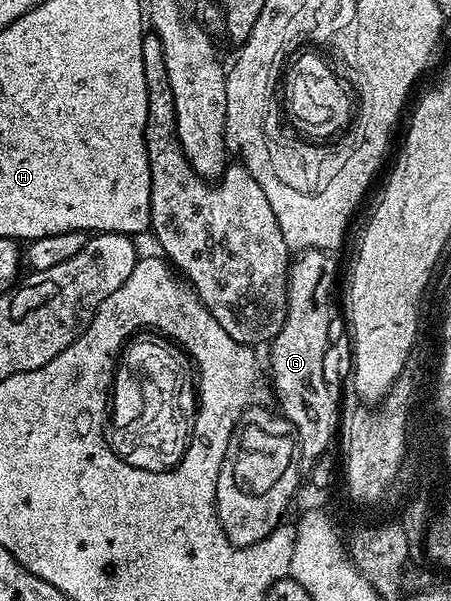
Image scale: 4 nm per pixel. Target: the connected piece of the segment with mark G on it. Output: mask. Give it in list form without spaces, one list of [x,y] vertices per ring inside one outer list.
[[[304,251],[290,260],[287,273],[287,316],[269,344],[271,350],[271,383],[275,386],[278,410],[284,419],[290,421],[297,440],[297,454],[300,472],[310,472],[311,466],[332,446],[337,435],[339,403],[327,384],[327,371],[323,362],[327,359],[327,342],[331,339],[331,318],[335,311],[331,308],[331,290],[335,287],[334,254],[325,251]]]

